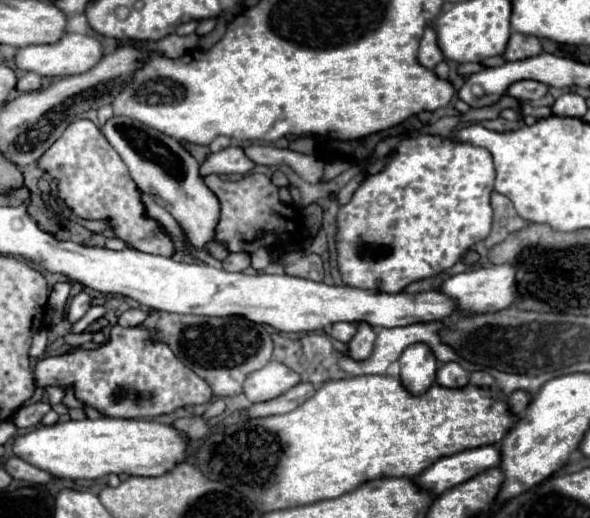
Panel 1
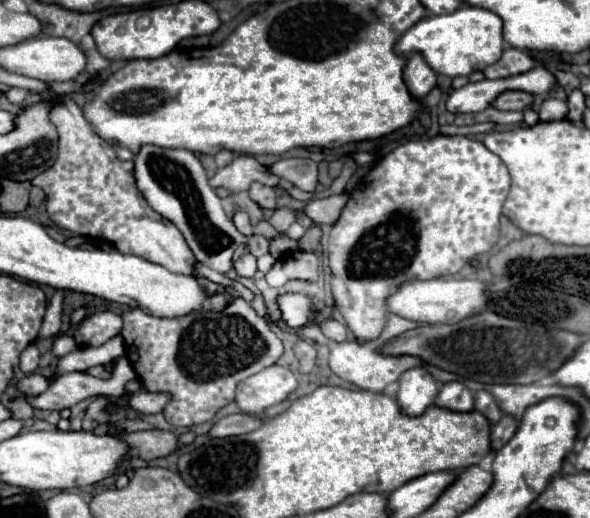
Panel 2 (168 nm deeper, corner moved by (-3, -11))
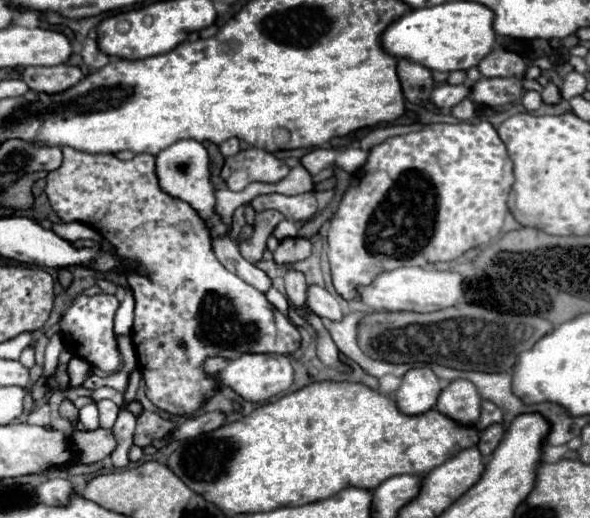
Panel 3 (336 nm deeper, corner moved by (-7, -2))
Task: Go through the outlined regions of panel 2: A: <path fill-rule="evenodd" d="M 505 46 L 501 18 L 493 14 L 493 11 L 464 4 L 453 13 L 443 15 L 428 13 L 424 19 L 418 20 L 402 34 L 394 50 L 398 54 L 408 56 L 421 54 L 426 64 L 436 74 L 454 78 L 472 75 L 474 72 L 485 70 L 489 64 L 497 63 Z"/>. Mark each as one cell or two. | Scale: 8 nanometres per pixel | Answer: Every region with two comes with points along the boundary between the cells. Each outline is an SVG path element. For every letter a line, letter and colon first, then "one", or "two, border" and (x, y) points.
A: one

